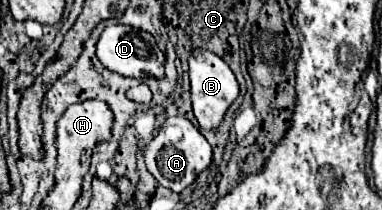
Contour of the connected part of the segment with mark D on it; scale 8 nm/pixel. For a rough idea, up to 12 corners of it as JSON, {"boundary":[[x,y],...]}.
{"boundary":[[109,25],[97,57],[125,77],[163,77],[149,33]]}

